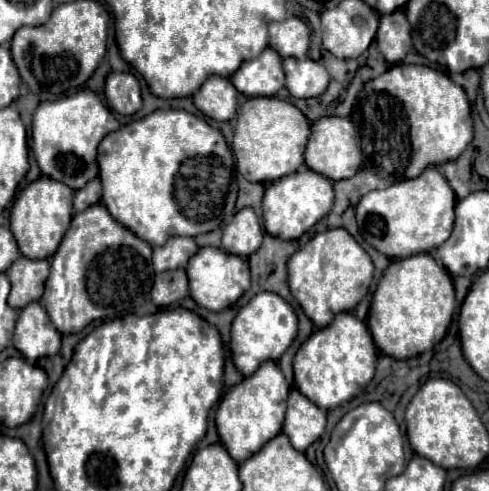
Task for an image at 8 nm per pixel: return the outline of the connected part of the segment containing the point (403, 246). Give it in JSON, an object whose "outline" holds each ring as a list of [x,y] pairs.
{"outline":[[[427,167],[415,179],[405,179],[387,189],[367,193],[357,205],[359,233],[369,245],[385,253],[389,259],[433,251],[451,235],[455,201],[457,197],[447,179],[435,167]]]}

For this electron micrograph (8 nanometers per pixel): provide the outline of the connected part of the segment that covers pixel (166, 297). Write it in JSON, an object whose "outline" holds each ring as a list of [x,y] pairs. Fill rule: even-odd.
{"outline":[[[183,269],[155,275],[151,299],[157,307],[167,307],[187,295],[189,295],[189,283],[187,283],[187,273]]]}

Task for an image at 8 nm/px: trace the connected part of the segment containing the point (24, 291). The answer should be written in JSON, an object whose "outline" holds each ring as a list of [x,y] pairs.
{"outline":[[[19,257],[7,271],[7,277],[11,281],[9,305],[13,309],[21,309],[31,301],[41,299],[45,281],[49,277],[49,261]]]}

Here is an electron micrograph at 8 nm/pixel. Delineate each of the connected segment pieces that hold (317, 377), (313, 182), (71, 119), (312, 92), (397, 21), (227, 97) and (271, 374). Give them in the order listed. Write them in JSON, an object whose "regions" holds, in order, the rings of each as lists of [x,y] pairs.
{"regions":[[[[339,313],[333,323],[311,333],[311,337],[299,347],[293,361],[295,385],[309,401],[319,405],[319,409],[329,411],[367,387],[375,375],[377,355],[379,351],[367,325],[353,313]]],[[[311,169],[295,171],[267,185],[263,197],[263,227],[269,235],[279,239],[299,239],[309,231],[321,217],[331,211],[333,205],[333,183]]],[[[81,89],[75,95],[69,97],[61,97],[55,101],[41,101],[33,113],[33,127],[31,127],[31,141],[33,141],[33,153],[35,153],[35,161],[41,169],[43,175],[63,181],[65,185],[71,185],[71,189],[81,189],[85,187],[87,181],[95,179],[99,175],[99,165],[97,165],[97,145],[99,141],[111,133],[117,131],[121,125],[119,121],[113,117],[113,113],[109,111],[109,107],[105,107],[99,99],[99,95],[91,89]]],[[[283,59],[287,89],[293,97],[319,97],[329,85],[327,69],[313,59]]],[[[403,11],[383,15],[375,37],[377,49],[389,63],[399,63],[411,49],[411,25]]],[[[211,75],[193,95],[193,103],[207,117],[215,121],[229,121],[237,111],[237,89],[229,79]]],[[[265,361],[251,377],[245,377],[241,383],[233,385],[225,393],[225,397],[219,403],[215,423],[221,443],[227,447],[231,457],[235,457],[237,463],[243,463],[247,457],[255,455],[271,437],[275,437],[281,431],[287,395],[289,385],[277,361]]]]}

